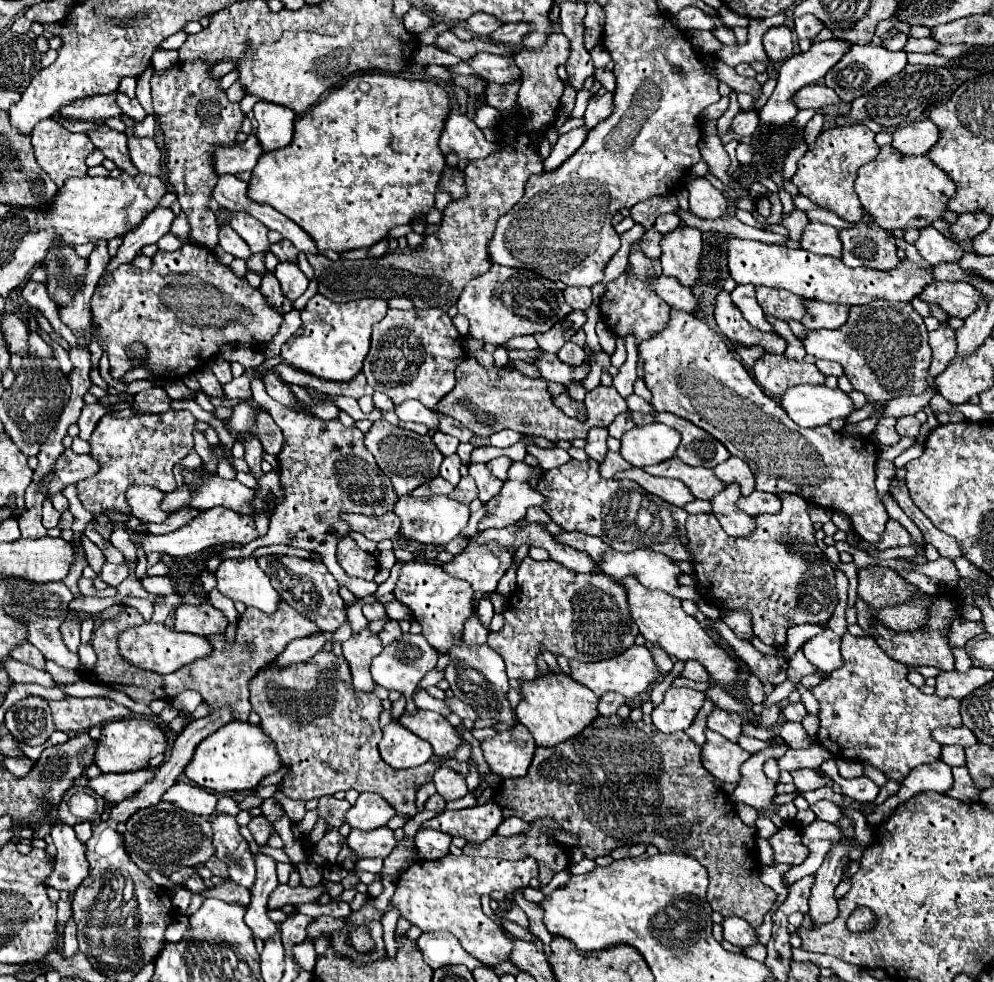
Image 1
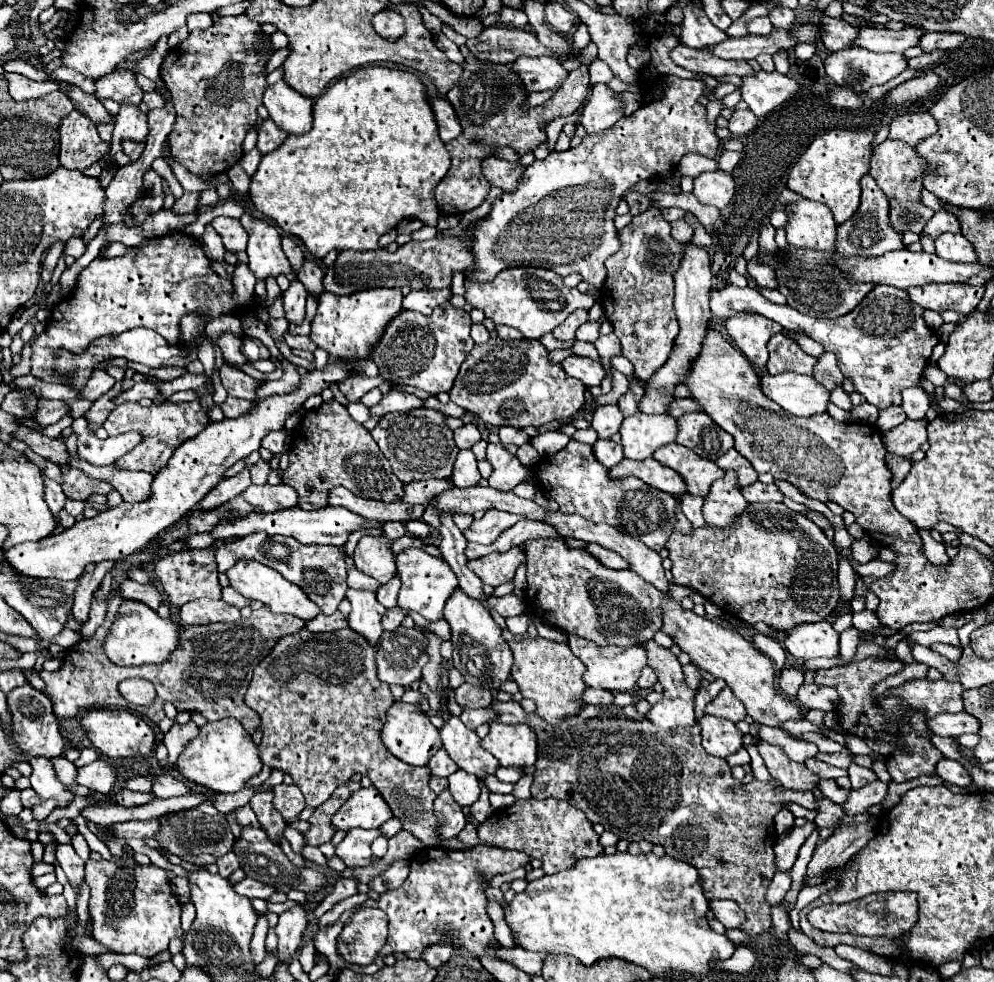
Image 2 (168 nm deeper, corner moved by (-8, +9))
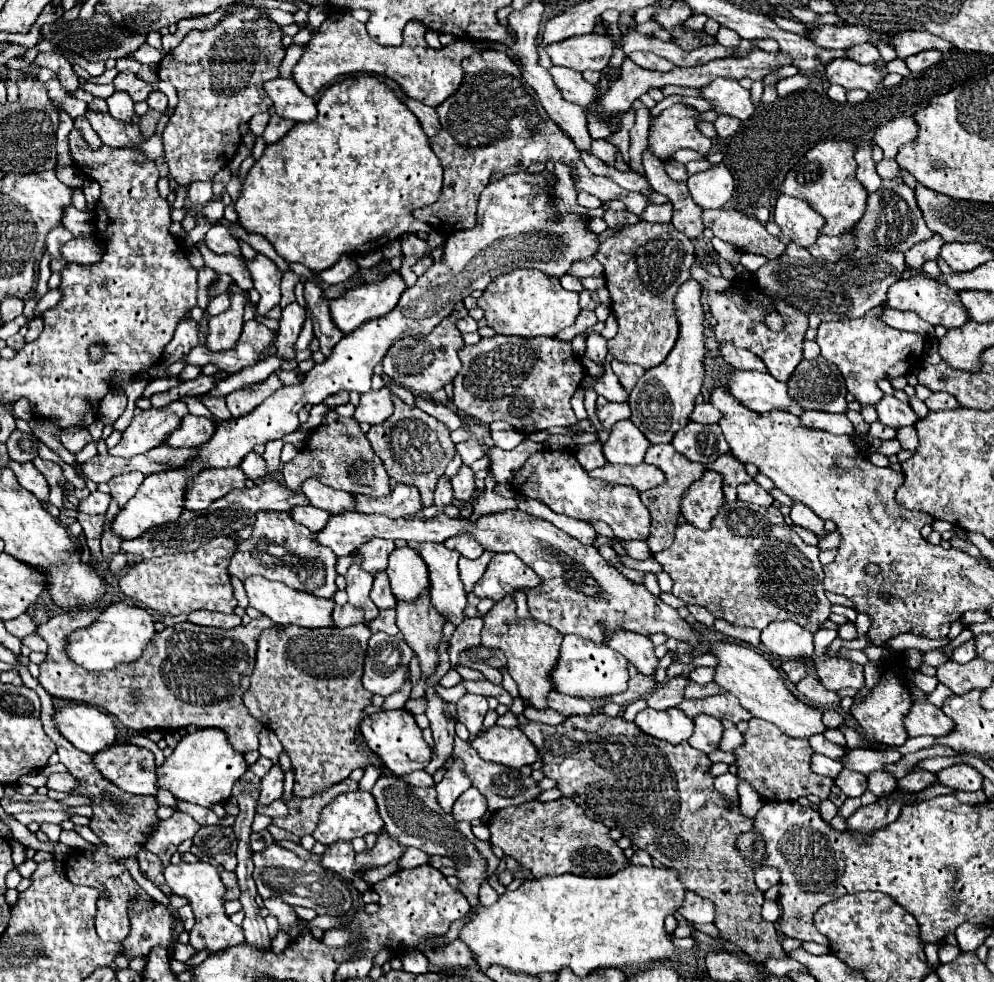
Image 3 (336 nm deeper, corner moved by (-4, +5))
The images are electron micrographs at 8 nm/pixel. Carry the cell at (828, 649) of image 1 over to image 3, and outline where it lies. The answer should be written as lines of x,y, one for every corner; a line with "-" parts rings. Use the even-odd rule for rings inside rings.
771,622
761,632
761,642
769,652
785,660
811,658
815,650
813,634
795,622

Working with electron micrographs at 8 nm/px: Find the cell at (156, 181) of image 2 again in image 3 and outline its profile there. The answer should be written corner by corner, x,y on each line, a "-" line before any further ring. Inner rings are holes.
113,92
113,96
107,98
107,104
109,104
109,114
115,120
123,124
131,124
135,110
133,110
133,100
129,98
127,92

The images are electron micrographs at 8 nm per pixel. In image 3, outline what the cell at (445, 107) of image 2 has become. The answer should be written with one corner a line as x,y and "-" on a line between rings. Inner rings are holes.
407,98
405,104
407,104
407,108
409,108
417,118
419,118
421,128
425,130
425,134
427,134
429,138
433,138
433,136
437,136
437,132
441,132
439,116
437,116
437,110
435,110
433,106
421,104
421,102
413,100
413,98

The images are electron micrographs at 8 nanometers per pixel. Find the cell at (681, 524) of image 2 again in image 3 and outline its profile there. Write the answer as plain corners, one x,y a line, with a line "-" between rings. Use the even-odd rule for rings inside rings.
671,444
651,446
649,452
645,454
645,462
655,464
657,468
661,468
665,472
665,482
661,486
657,486
653,490
647,490
647,492
641,492
641,500
651,512
651,536
647,538
647,544
649,544
651,552
661,552
661,550
669,548
671,542
673,542
673,534
675,534
677,518
681,514
681,500
683,500
685,490
705,474
705,466
687,460

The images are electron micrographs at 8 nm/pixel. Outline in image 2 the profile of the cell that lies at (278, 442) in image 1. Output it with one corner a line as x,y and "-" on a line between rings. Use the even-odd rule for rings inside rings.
229,396
229,398
221,404
221,410
223,410
223,406
225,406
225,416
227,416
227,418
237,418
237,416
245,414
245,412
253,406
253,402
237,400
237,398
231,398
231,396

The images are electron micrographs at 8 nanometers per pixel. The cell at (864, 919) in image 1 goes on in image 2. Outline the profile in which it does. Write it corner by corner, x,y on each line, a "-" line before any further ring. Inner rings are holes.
875,892
847,904
825,904
807,914
813,928
823,932
851,932
859,936
887,936
897,940
917,922
917,896
913,892

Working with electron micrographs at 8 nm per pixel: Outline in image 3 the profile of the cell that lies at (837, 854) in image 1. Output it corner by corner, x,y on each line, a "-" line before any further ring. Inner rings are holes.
877,770
869,774
869,792
873,792
877,798
889,796
895,792
895,778
887,774
885,770

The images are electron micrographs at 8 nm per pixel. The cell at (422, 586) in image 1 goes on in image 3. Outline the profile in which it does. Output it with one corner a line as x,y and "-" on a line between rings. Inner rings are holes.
395,548
389,556
387,576
391,582
391,592
397,600
413,602
419,600
423,592
429,592
429,572
425,562
413,548

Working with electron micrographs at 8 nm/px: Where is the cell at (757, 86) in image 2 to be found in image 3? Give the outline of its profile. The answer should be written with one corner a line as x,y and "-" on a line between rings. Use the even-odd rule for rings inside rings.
717,78
703,88
703,98
707,98
719,114
731,114
739,120
747,120
755,112
755,102
751,90
743,88
733,78

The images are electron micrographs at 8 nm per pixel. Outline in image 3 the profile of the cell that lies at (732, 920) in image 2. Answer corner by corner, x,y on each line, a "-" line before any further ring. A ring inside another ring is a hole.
685,892
685,902
679,910
679,914
695,924
713,924
715,920
715,904
711,900
705,900
693,892

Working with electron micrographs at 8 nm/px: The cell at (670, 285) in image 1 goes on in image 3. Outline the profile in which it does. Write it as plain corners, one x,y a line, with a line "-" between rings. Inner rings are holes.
881,304
877,308
871,308
861,318
855,318
855,320
839,320
839,322
821,322
817,328
815,341
820,346
821,356
825,360
833,362
839,368
839,372
845,378
845,384
847,384
849,394
853,394
855,400
861,406
867,406
867,404
873,406
873,404
877,404
877,400
883,398
883,392
877,386
879,380
893,380
893,378
899,378
899,376
907,376
907,372
911,372
913,366
915,366
915,358
917,358
917,364
921,364
923,362
923,356
925,356
925,338
921,334
915,334
915,332
903,332
903,330
897,330
897,328
887,326
879,318
879,314
883,314
883,310
887,310
887,304

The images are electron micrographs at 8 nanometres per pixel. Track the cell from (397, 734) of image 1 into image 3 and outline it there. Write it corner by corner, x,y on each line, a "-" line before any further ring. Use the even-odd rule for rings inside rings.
379,710
361,722
361,732
363,732
369,748
397,776
405,776
409,772
427,768
427,764
433,756
431,746
425,742
421,728
417,726
413,714
407,710

